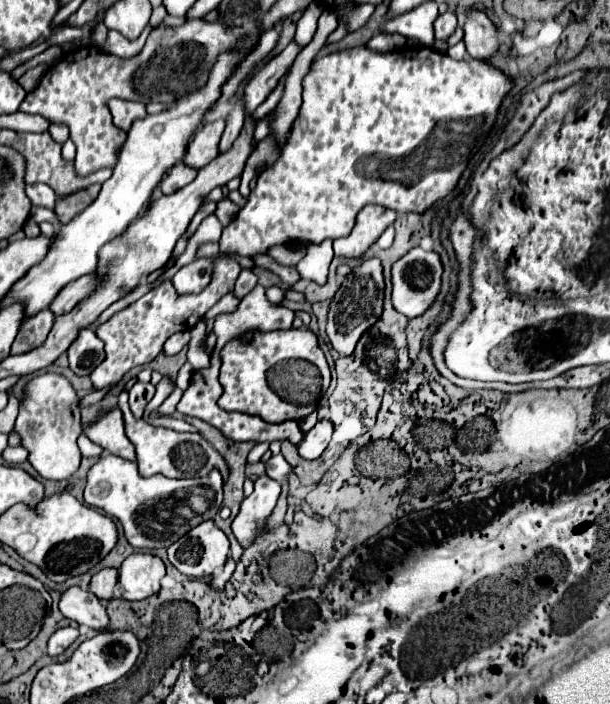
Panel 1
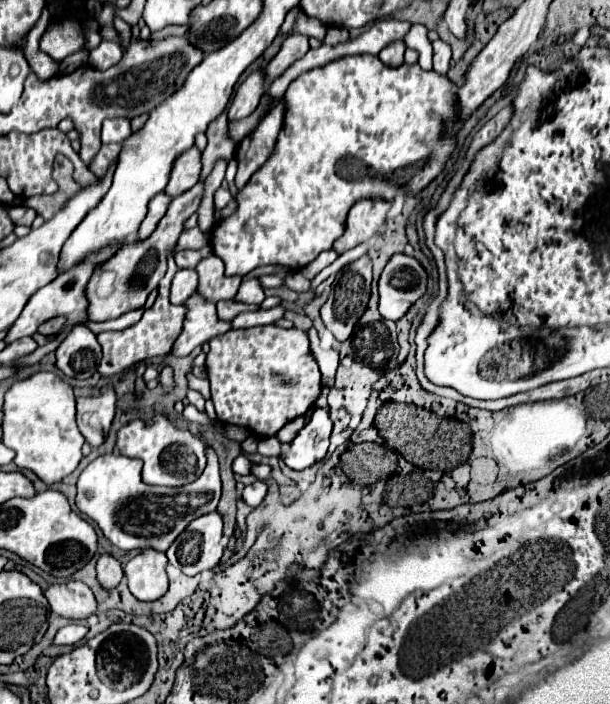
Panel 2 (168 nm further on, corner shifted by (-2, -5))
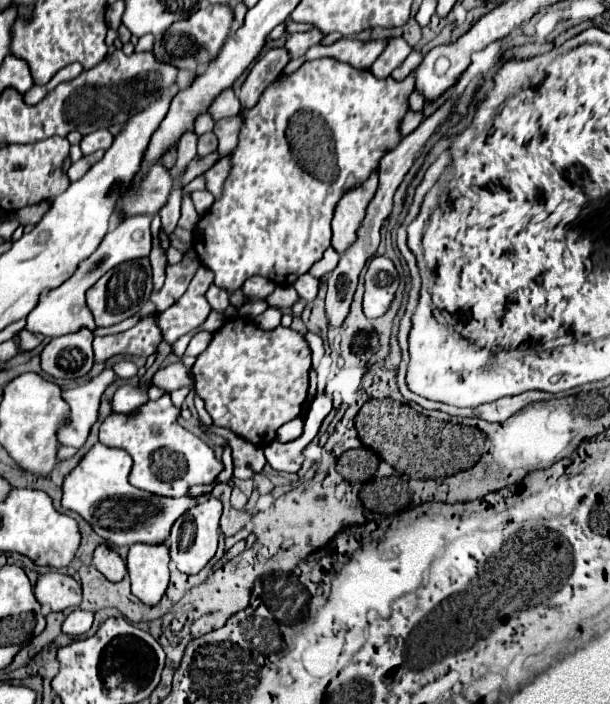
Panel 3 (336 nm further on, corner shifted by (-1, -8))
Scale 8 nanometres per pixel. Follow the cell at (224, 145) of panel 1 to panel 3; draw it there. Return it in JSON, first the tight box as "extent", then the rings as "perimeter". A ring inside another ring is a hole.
{"extent":[238,48,290,108],"perimeter":[[[274,48],[274,50],[268,50],[254,64],[254,68],[248,72],[248,78],[244,80],[244,84],[238,92],[242,108],[254,108],[254,104],[258,102],[262,92],[270,86],[270,82],[274,82],[278,78],[278,74],[288,64],[288,60],[290,60],[290,56],[288,56],[286,48]]]}

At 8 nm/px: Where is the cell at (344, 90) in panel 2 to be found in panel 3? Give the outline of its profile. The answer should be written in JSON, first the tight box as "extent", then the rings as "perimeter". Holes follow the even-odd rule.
{"extent":[194,58,412,292],"perimeter":[[[330,58],[304,62],[292,76],[270,84],[258,104],[242,112],[244,126],[240,144],[230,154],[232,172],[224,184],[224,194],[194,228],[194,250],[200,262],[214,272],[214,284],[234,292],[244,280],[260,274],[278,286],[290,286],[298,276],[306,274],[330,246],[330,222],[338,198],[350,188],[358,188],[370,172],[376,172],[382,156],[402,140],[400,124],[408,112],[412,90],[412,74],[404,80],[380,80],[370,70],[350,68],[350,64]]]}

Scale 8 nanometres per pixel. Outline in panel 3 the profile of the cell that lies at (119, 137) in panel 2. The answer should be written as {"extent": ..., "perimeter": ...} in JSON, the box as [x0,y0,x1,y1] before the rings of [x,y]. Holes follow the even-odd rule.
{"extent":[80,130,114,154],"perimeter":[[[98,130],[98,132],[84,136],[82,142],[80,142],[80,148],[82,148],[84,154],[94,154],[96,150],[110,148],[112,140],[114,140],[114,134],[110,130]]]}

